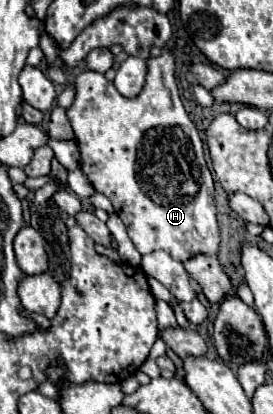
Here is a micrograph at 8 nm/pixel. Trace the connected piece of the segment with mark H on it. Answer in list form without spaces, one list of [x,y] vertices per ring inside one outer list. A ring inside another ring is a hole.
[[[162,49],[162,55],[148,59],[146,83],[138,97],[122,97],[112,81],[94,71],[82,71],[74,85],[76,97],[66,109],[66,115],[76,133],[76,143],[82,155],[82,171],[96,193],[102,193],[112,201],[114,211],[124,221],[134,247],[142,255],[162,249],[180,263],[186,263],[194,255],[218,255],[220,231],[214,209],[212,173],[204,161],[204,147],[198,129],[190,121],[180,99],[172,53]]]

